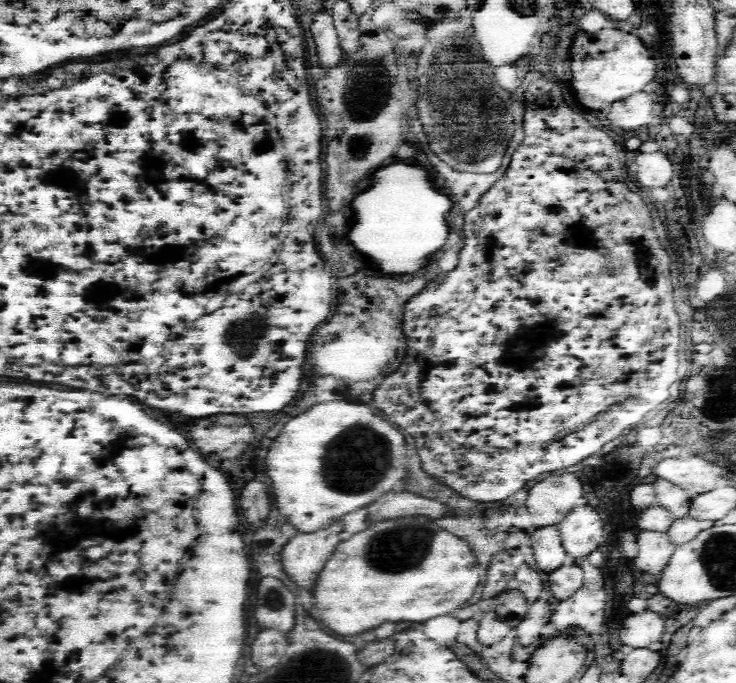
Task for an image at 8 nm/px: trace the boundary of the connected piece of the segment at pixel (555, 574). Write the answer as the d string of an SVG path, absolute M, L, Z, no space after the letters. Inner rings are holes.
M570 560L570 562L562 564L560 568L552 570L548 574L548 580L550 580L554 598L558 602L562 602L562 600L570 598L572 594L576 594L576 590L584 584L584 570L574 560Z

